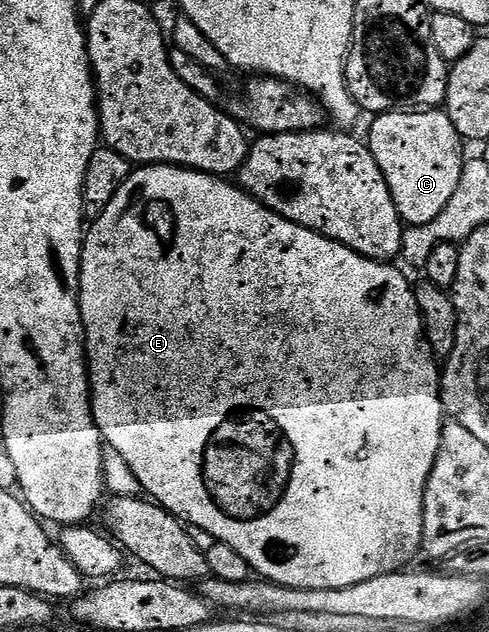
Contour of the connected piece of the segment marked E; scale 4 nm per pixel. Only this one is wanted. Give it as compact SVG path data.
M146 164L146 165L143 165L143 166L136 166L136 167L133 167L133 170L132 170L132 173L130 173L130 174L129 174L129 175L128 175L128 177L127 177L127 178L126 178L126 182L122 182L122 186L121 186L121 187L120 187L120 189L119 189L119 190L118 190L118 194L114 194L114 198L110 198L110 206L106 206L106 210L105 210L105 211L104 211L104 212L103 212L103 213L102 213L102 215L100 215L100 217L99 217L99 218L98 218L98 219L96 219L96 220L94 220L94 221L91 221L91 224L90 224L90 227L89 227L89 228L88 228L88 229L87 229L87 231L85 231L85 234L84 234L84 249L83 249L83 250L82 250L82 254L81 254L81 255L80 255L80 313L81 313L81 314L82 314L82 322L83 322L83 323L84 323L84 347L85 347L85 349L86 349L86 351L87 351L87 353L88 353L88 387L89 387L89 388L91 388L91 390L92 390L92 417L93 417L93 418L94 418L94 422L95 422L95 423L96 423L96 425L97 425L97 426L98 426L98 430L99 430L99 431L100 431L100 438L101 438L101 440L103 440L103 441L104 441L104 443L105 443L105 445L107 445L107 447L108 447L108 448L109 448L109 449L111 449L111 451L112 451L112 448L113 448L113 450L114 450L114 451L116 451L116 452L117 452L117 454L118 454L118 455L120 455L120 460L121 460L121 462L122 462L122 463L124 463L124 464L125 464L125 466L126 466L126 467L128 467L128 468L129 468L129 470L130 470L130 471L132 471L132 476L133 476L133 478L134 478L134 479L136 479L136 480L137 480L137 482L138 482L138 483L140 483L140 484L141 484L141 486L142 486L142 487L144 487L144 488L145 488L145 490L146 490L146 491L148 491L148 492L149 492L149 493L148 493L148 492L145 492L145 493L147 493L147 495L148 495L148 496L149 496L149 497L151 497L151 499L152 499L152 500L153 500L153 501L155 501L155 503L157 503L157 504L159 504L159 505L160 505L160 507L161 507L161 508L164 508L164 509L165 509L165 510L166 510L166 511L167 511L167 512L169 512L169 513L170 513L170 515L172 515L172 516L174 516L174 517L176 517L176 519L177 519L177 520L179 520L179 521L181 521L181 522L183 522L183 523L184 523L184 524L185 524L185 525L189 525L189 524L193 524L193 525L194 525L194 526L200 526L200 527L201 527L201 528L203 528L203 530L206 530L206 532L207 532L207 533L209 533L209 534L212 534L212 535L213 535L213 537L214 537L214 539L215 539L215 540L216 540L216 541L217 541L217 542L219 542L219 543L221 543L221 544L225 544L225 545L226 545L226 546L230 546L230 547L231 547L231 548L232 548L232 549L234 549L234 550L238 550L238 554L242 554L242 558L246 558L246 562L247 562L247 563L248 563L248 564L249 564L249 566L251 566L251 568L252 568L252 570L253 570L253 573L255 573L255 575L256 575L256 576L257 576L257 577L260 577L260 578L263 578L263 579L264 579L264 580L265 580L265 581L267 581L267 583L269 583L269 584L281 584L281 585L282 585L282 586L286 586L286 587L287 587L287 588L309 588L309 589L310 589L310 590L334 590L334 589L335 589L335 588L345 588L345 587L346 587L346 586L354 586L354 585L355 585L355 584L357 584L357 583L358 583L358 582L370 582L370 578L378 578L378 577L379 577L379 576L381 576L381 575L382 575L382 574L390 574L390 573L391 573L391 572L399 572L399 571L401 571L401 570L404 570L404 569L407 569L407 568L408 568L408 567L409 567L409 565L411 565L411 564L408 564L408 563L410 563L410 562L411 562L411 560L412 560L412 559L414 559L414 558L415 558L415 556L416 556L416 555L417 555L417 556L418 556L418 557L419 557L419 556L420 556L420 555L421 555L421 552L422 552L422 545L423 545L423 542L424 542L424 535L423 535L423 534L422 534L422 514L423 514L423 513L424 513L424 491L425 491L425 490L426 490L426 482L427 482L427 481L428 481L428 479L429 479L429 478L430 478L430 470L434 470L434 458L436 458L436 457L437 457L437 452L438 452L438 446L439 446L439 445L440 445L440 439L441 439L441 438L442 438L442 430L443 430L443 429L444 429L444 425L445 425L445 423L446 423L446 413L445 413L445 410L444 410L444 398L443 398L443 396L441 396L441 394L440 394L440 382L441 382L441 379L442 379L442 368L441 368L441 365L440 365L440 364L439 364L439 363L438 363L438 361L437 361L437 358L436 358L436 356L435 356L435 354L433 354L433 352L432 352L432 347L431 347L431 346L430 346L430 342L429 342L429 341L428 341L428 339L427 339L427 338L426 338L426 334L425 334L425 333L424 333L424 323L423 323L423 322L422 322L422 314L421 314L421 313L420 313L420 311L419 311L419 310L418 310L418 302L417 302L417 301L416 301L416 290L415 290L415 287L414 287L414 284L413 284L413 281L411 281L411 282L410 282L410 281L408 281L408 280L407 280L407 278L406 278L406 277L404 277L404 276L403 276L403 274L402 274L402 273L400 273L400 272L399 272L399 270L398 270L398 269L396 269L396 268L395 268L395 267L396 267L396 266L397 266L397 265L396 265L396 264L395 264L395 263L392 263L392 262L381 262L381 261L378 261L378 260L371 260L371 259L370 259L370 258L366 258L366 257L365 257L365 256L363 256L363 255L362 255L362 254L358 254L358 253L357 253L357 252L355 252L355 251L354 251L354 250L350 250L350 249L349 249L349 248L347 248L347 247L346 247L346 246L342 246L342 245L341 245L341 244L339 244L339 243L338 243L338 242L334 242L334 241L333 241L333 240L331 240L331 239L330 239L330 238L326 238L326 237L325 237L325 236L323 236L323 235L322 235L322 234L318 234L318 233L317 233L317 232L315 232L315 231L314 231L314 230L310 230L310 229L309 229L309 228L303 228L303 227L302 227L302 226L298 226L298 225L297 225L297 224L295 224L295 223L294 223L294 222L290 222L290 221L289 221L289 220L287 220L287 219L286 219L286 218L282 218L282 217L281 217L281 216L279 216L279 215L278 215L278 214L274 214L274 210L270 210L270 209L269 209L269 208L267 208L267 206L265 206L265 204L263 204L263 203L262 203L262 202L258 202L258 201L257 201L257 200L255 200L255 199L254 199L254 197L253 197L253 196L251 196L251 195L250 195L250 194L249 194L249 193L248 193L248 192L245 192L245 191L244 191L244 189L243 189L243 188L241 188L241 187L239 187L239 186L237 186L237 185L236 185L236 184L235 184L235 183L232 183L232 184L233 184L233 185L232 185L232 184L228 184L228 183L232 183L232 182L229 182L229 181L228 181L228 180L227 180L227 179L224 179L224 178L221 178L221 177L219 177L219 176L211 176L211 175L210 175L210 174L206 174L206 173L205 173L205 172L199 172L199 171L198 171L198 170L194 170L194 169L193 169L193 168L179 168L179 166L178 166L178 165L176 165L176 164Z

